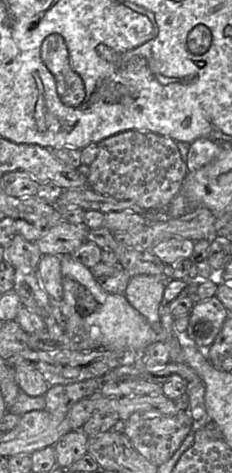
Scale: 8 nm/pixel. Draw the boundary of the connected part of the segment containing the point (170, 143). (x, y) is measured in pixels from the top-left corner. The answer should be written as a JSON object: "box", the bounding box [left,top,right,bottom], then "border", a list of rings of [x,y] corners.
{"box":[88,131,189,210],"border":[[[125,131],[108,137],[99,143],[98,154],[89,165],[88,186],[102,195],[131,201],[145,210],[164,210],[179,193],[189,172],[176,141],[152,132]]]}

